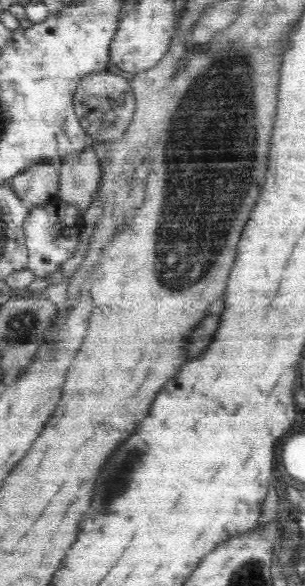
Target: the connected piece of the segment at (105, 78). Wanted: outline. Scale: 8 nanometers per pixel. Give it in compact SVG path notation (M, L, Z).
M109 71L92 72L85 76L76 88L73 106L83 130L94 141L104 142L110 139L118 140L124 135L136 111L136 97L131 83Z

